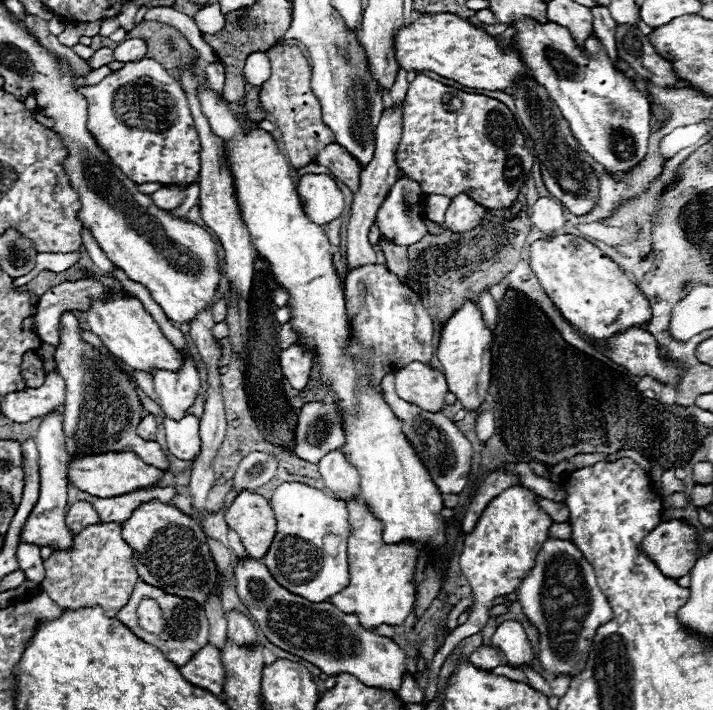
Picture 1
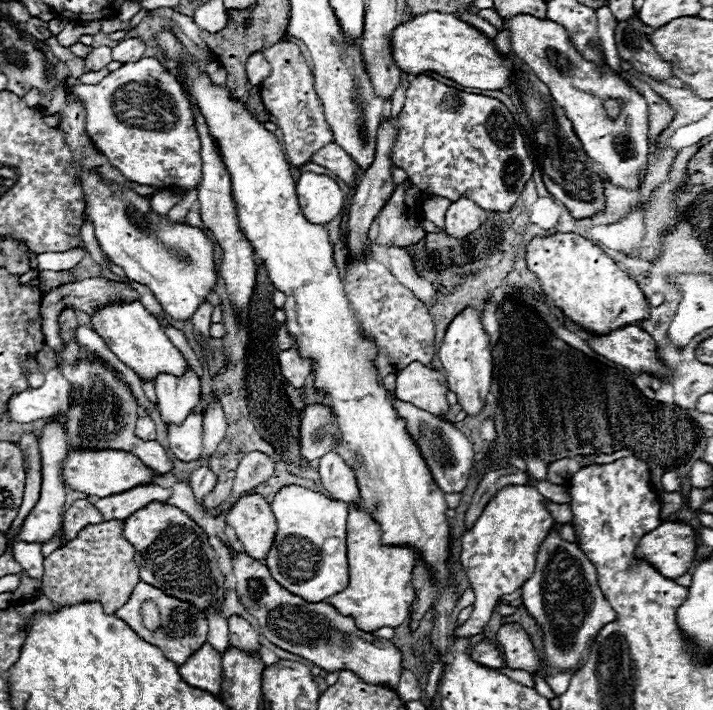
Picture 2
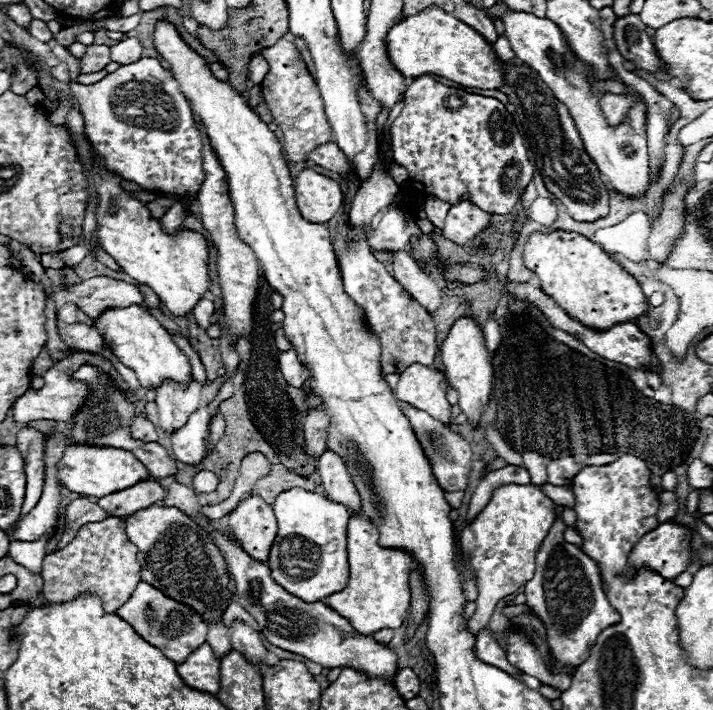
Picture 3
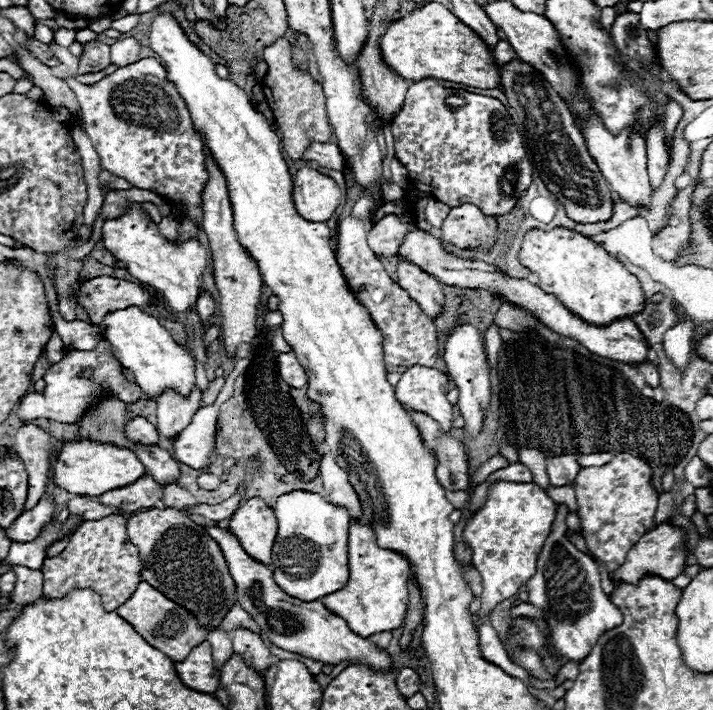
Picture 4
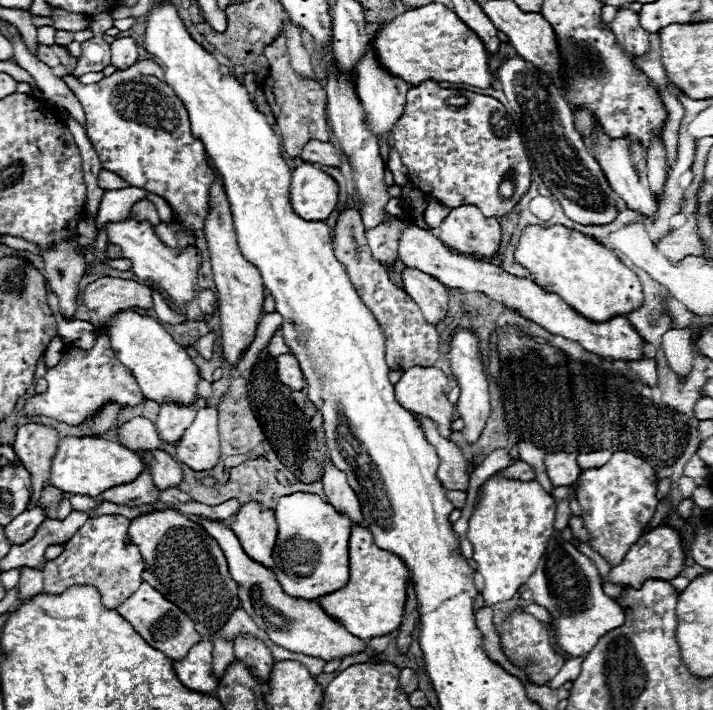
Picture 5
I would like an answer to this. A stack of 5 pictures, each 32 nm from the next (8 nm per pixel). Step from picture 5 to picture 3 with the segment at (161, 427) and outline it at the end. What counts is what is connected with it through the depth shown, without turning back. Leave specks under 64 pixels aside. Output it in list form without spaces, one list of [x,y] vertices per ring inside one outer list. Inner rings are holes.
[[[194,378],[186,388],[172,380],[164,380],[156,388],[156,404],[160,426],[164,428],[164,432],[172,432],[174,428],[182,428],[188,416],[200,408],[202,386]]]

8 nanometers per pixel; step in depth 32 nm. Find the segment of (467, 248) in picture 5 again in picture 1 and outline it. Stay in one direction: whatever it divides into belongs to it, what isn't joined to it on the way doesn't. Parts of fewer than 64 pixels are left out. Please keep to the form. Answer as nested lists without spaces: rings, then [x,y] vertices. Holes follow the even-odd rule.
[[[458,194],[456,198],[452,198],[448,210],[446,210],[446,228],[454,230],[454,232],[466,232],[472,230],[484,216],[484,208],[480,204],[476,204],[470,196],[466,194]]]

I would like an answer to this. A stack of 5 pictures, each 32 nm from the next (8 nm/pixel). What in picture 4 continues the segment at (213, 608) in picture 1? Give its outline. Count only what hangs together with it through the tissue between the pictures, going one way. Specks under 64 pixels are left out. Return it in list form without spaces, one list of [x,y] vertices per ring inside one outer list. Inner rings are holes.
[[[214,628],[208,632],[208,638],[206,638],[212,646],[212,652],[214,652],[214,660],[216,660],[216,666],[218,670],[222,668],[224,660],[230,658],[232,654],[232,640],[230,640],[230,634],[224,632],[222,628]]]

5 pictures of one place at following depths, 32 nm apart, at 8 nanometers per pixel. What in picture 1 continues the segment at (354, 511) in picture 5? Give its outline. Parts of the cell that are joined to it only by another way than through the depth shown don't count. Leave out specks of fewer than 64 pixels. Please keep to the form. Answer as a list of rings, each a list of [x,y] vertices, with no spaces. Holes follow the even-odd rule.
[[[340,450],[328,452],[318,462],[318,470],[322,474],[324,486],[340,500],[346,500],[348,496],[358,494],[358,488],[360,488],[358,470],[348,462],[348,458]]]

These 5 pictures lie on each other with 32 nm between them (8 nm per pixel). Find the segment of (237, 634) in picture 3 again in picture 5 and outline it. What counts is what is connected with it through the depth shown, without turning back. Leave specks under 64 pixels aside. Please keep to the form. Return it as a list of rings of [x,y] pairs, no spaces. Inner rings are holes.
[[[236,636],[234,640],[234,654],[264,682],[268,680],[270,668],[272,668],[272,654],[264,646],[262,640],[256,636]]]

